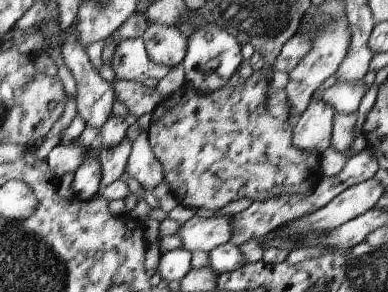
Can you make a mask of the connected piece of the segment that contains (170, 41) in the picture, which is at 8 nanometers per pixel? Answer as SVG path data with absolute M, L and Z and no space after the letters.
M150 24L144 30L142 38L144 38L146 54L150 56L150 60L154 64L172 68L172 66L180 64L184 60L184 56L186 56L188 38L182 38L178 28Z

